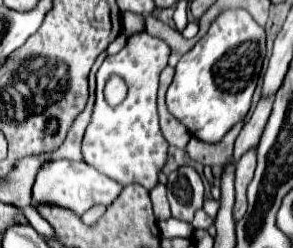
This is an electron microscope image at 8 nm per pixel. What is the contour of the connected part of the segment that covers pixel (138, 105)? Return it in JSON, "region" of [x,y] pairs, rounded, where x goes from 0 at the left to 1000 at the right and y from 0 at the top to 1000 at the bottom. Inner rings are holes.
{"region":[[[502,121],[440,145],[420,202],[386,226],[365,226],[345,274],[331,282],[331,363],[324,363],[324,427],[311,460],[311,492],[290,524],[276,573],[283,653],[317,669],[324,685],[379,710],[413,750],[440,750],[474,734],[502,774],[515,774],[543,742],[543,694],[570,653],[577,581],[543,516],[536,460],[536,347],[543,298],[577,250],[584,194],[563,161],[502,137]],[[372,298],[406,298],[440,347],[440,387],[406,427],[365,427],[352,395],[352,347]]]}

